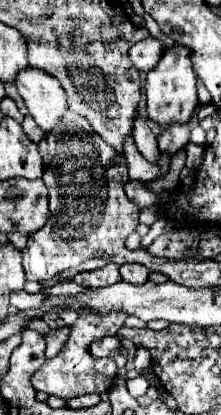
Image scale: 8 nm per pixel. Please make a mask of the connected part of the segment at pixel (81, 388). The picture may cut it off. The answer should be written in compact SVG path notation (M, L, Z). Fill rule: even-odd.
M90 309L78 311L78 321L70 327L68 339L60 353L46 363L32 375L32 385L36 391L44 391L48 395L58 395L62 399L72 399L80 395L102 395L110 389L116 377L116 363L112 357L92 357L90 345L106 335L116 335L118 329L126 323L126 313L110 311L110 313L90 313Z

